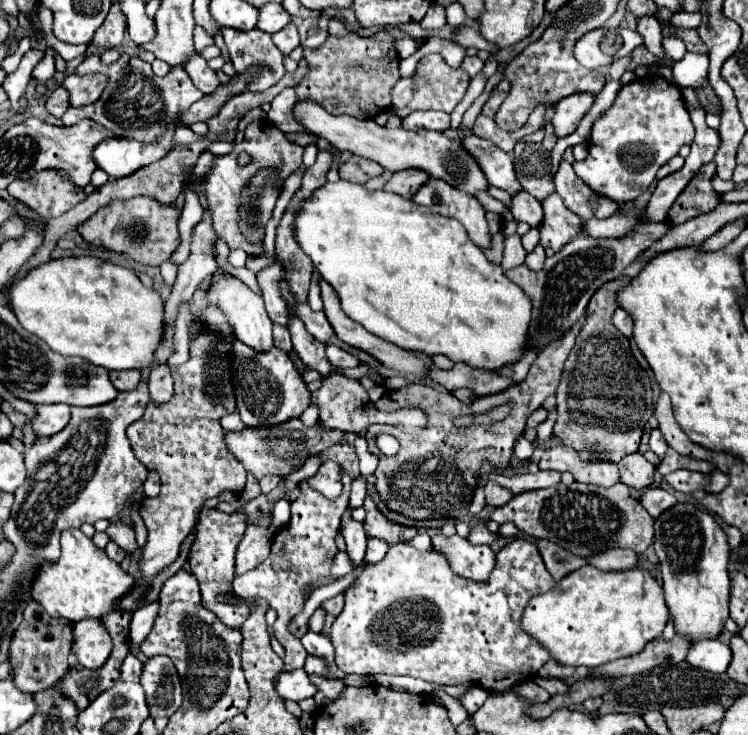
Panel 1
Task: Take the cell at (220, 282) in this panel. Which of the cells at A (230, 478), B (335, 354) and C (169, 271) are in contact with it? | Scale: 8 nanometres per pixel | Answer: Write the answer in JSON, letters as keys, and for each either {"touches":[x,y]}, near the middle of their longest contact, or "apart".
{"A":{"touches":[224,315]},"B":"apart","C":"apart"}

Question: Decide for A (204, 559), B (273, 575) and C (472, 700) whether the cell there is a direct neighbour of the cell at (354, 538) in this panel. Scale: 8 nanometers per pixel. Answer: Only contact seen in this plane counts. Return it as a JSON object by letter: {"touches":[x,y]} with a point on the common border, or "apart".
{"A":"apart","B":{"touches":[340,521]},"C":"apart"}

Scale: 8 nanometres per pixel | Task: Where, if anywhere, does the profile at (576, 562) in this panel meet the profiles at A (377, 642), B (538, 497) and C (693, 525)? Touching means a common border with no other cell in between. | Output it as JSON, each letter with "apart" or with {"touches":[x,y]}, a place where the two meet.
{"A":{"touches":[544,564]},"B":{"touches":[563,546]},"C":"apart"}

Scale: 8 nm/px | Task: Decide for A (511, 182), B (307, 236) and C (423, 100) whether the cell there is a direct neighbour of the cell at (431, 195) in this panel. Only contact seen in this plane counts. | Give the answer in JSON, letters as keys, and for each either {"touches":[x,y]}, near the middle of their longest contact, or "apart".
{"A":"apart","B":{"touches":[450,218]},"C":"apart"}

